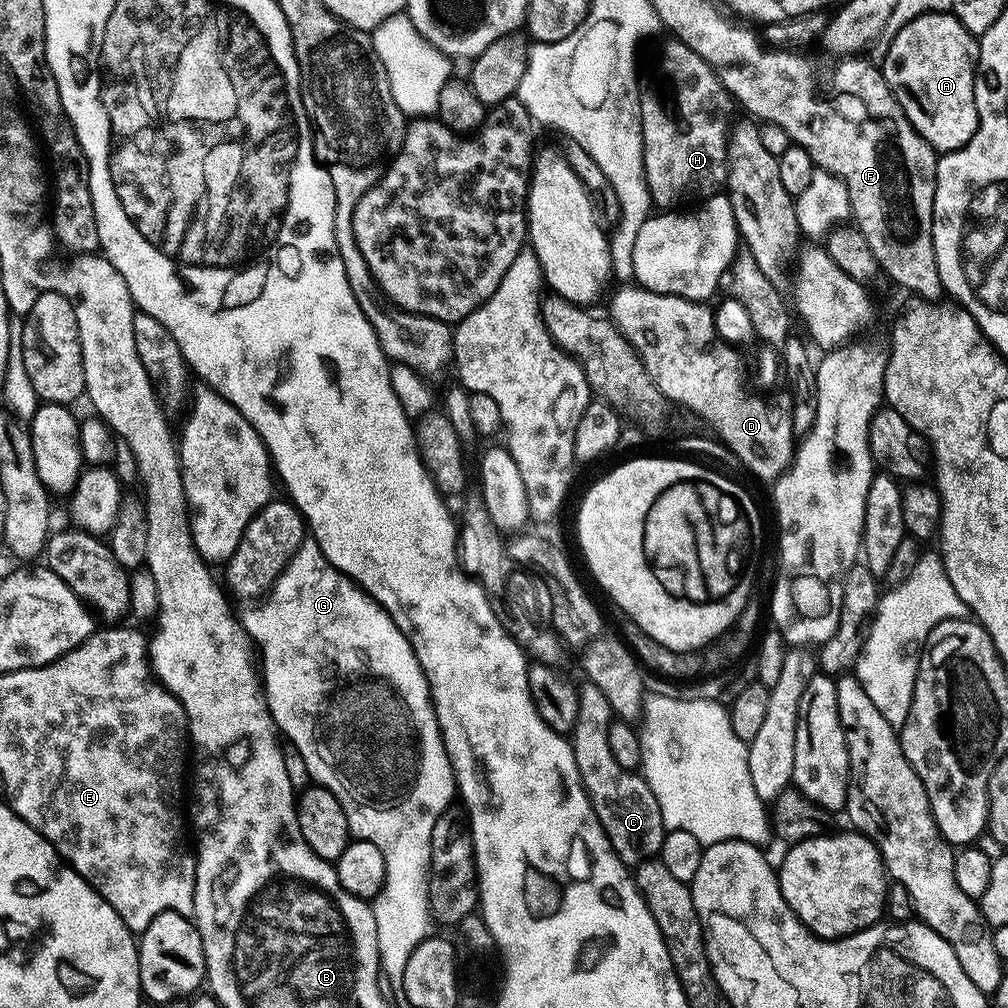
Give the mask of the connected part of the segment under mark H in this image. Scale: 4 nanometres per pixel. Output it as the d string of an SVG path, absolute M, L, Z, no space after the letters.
M668 38L660 52L656 73L640 94L640 121L644 143L644 177L653 205L660 210L676 210L693 202L703 202L717 195L728 183L728 139L733 127L732 111L738 105L711 68L690 46Z

